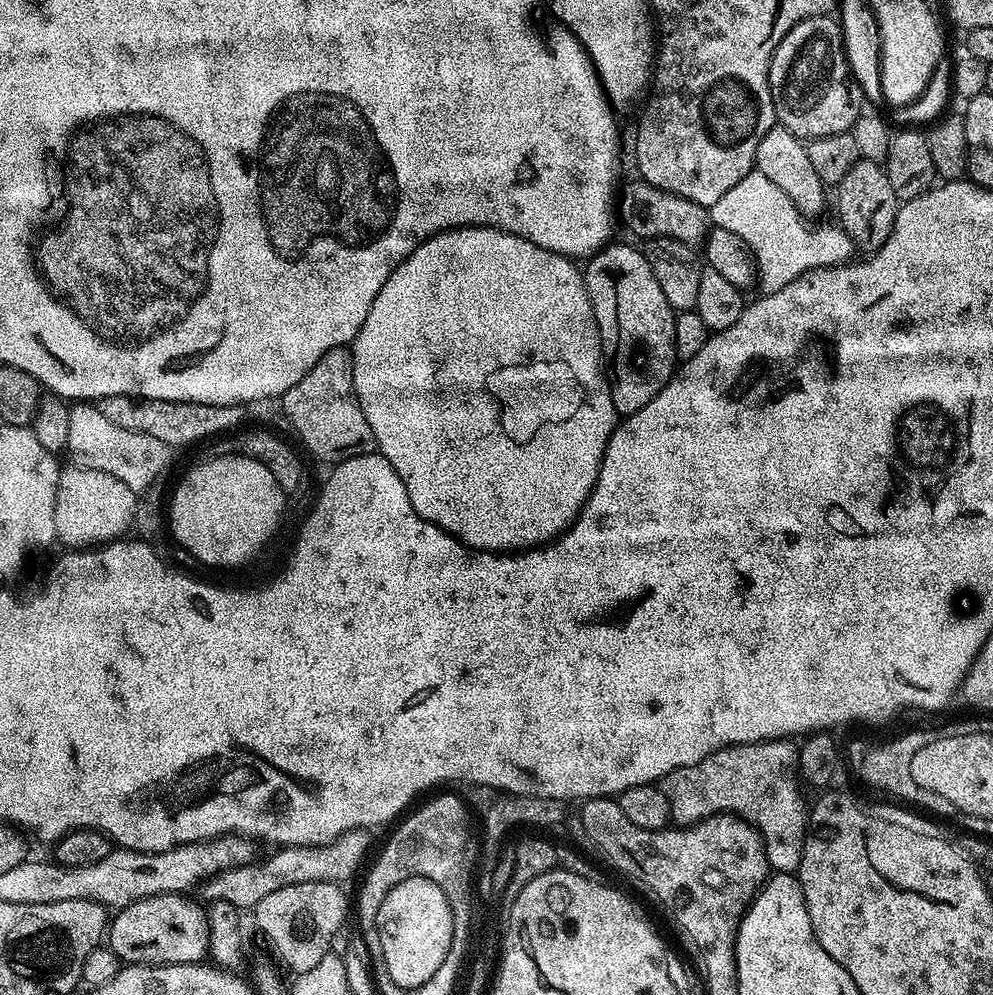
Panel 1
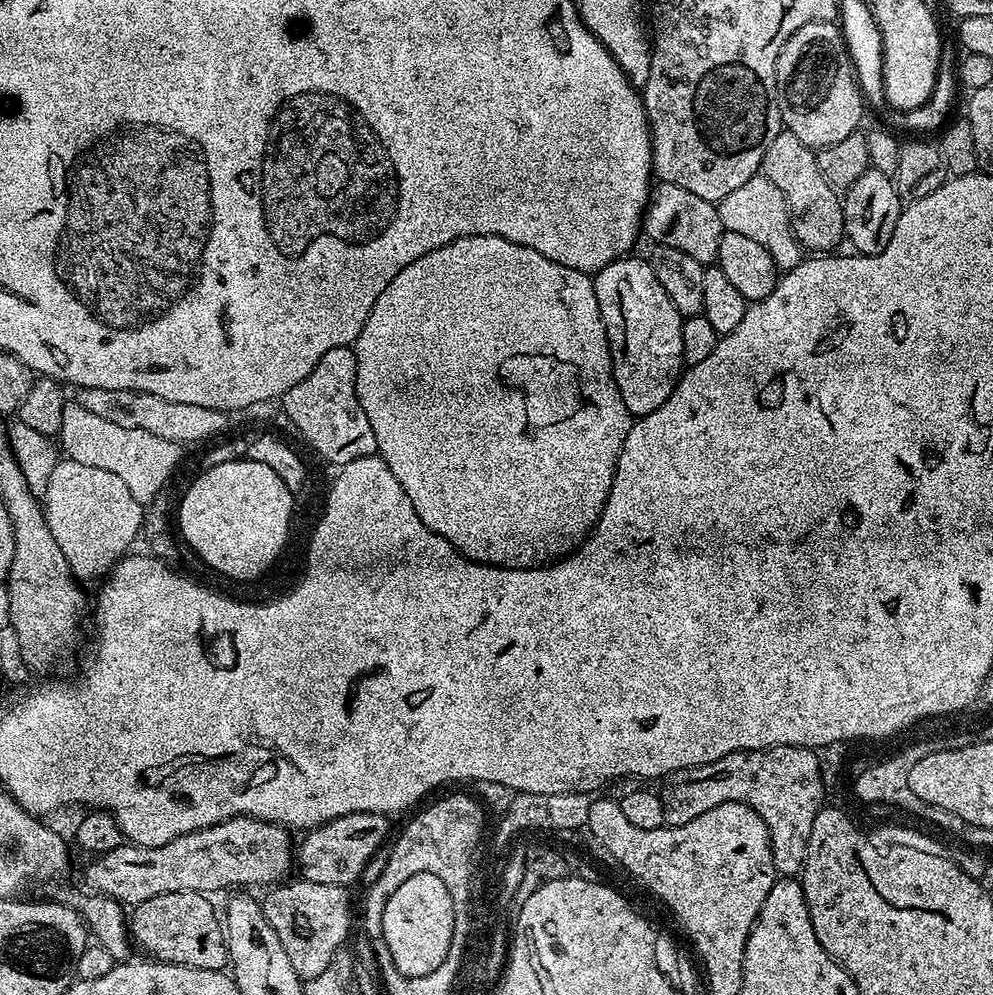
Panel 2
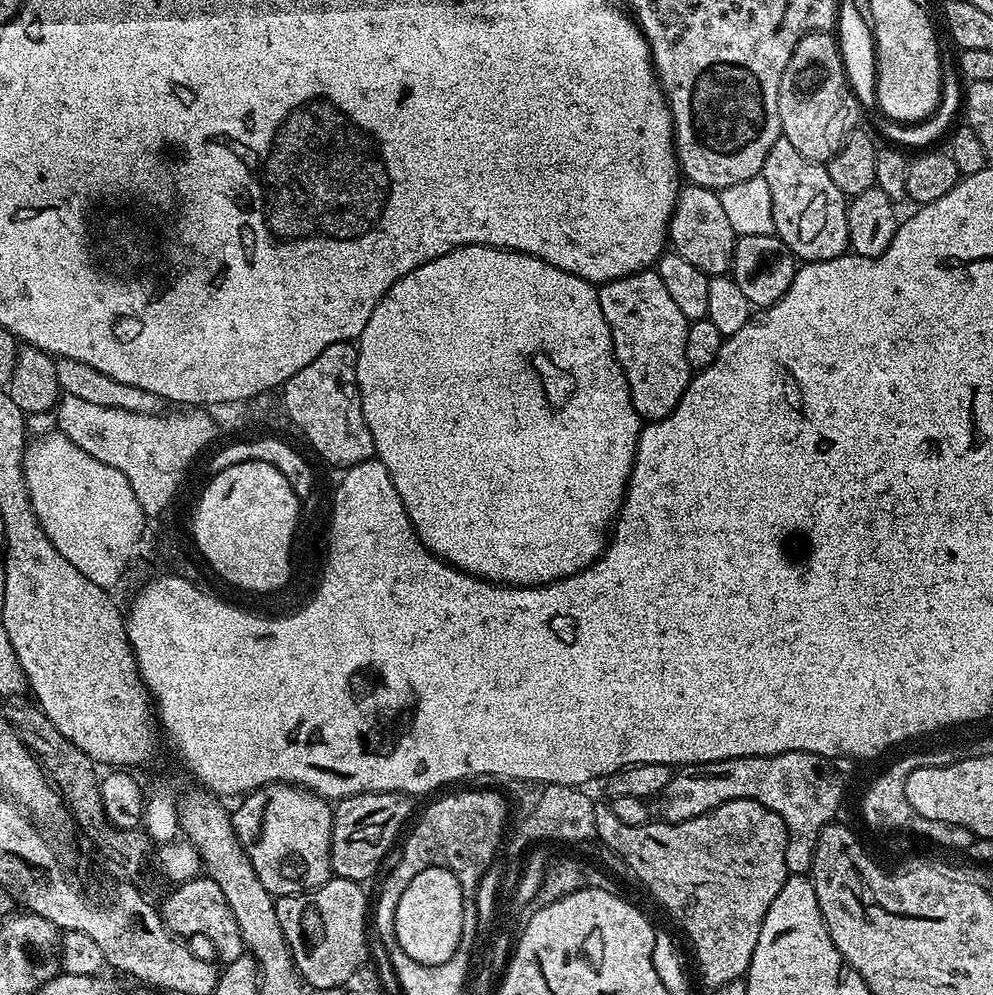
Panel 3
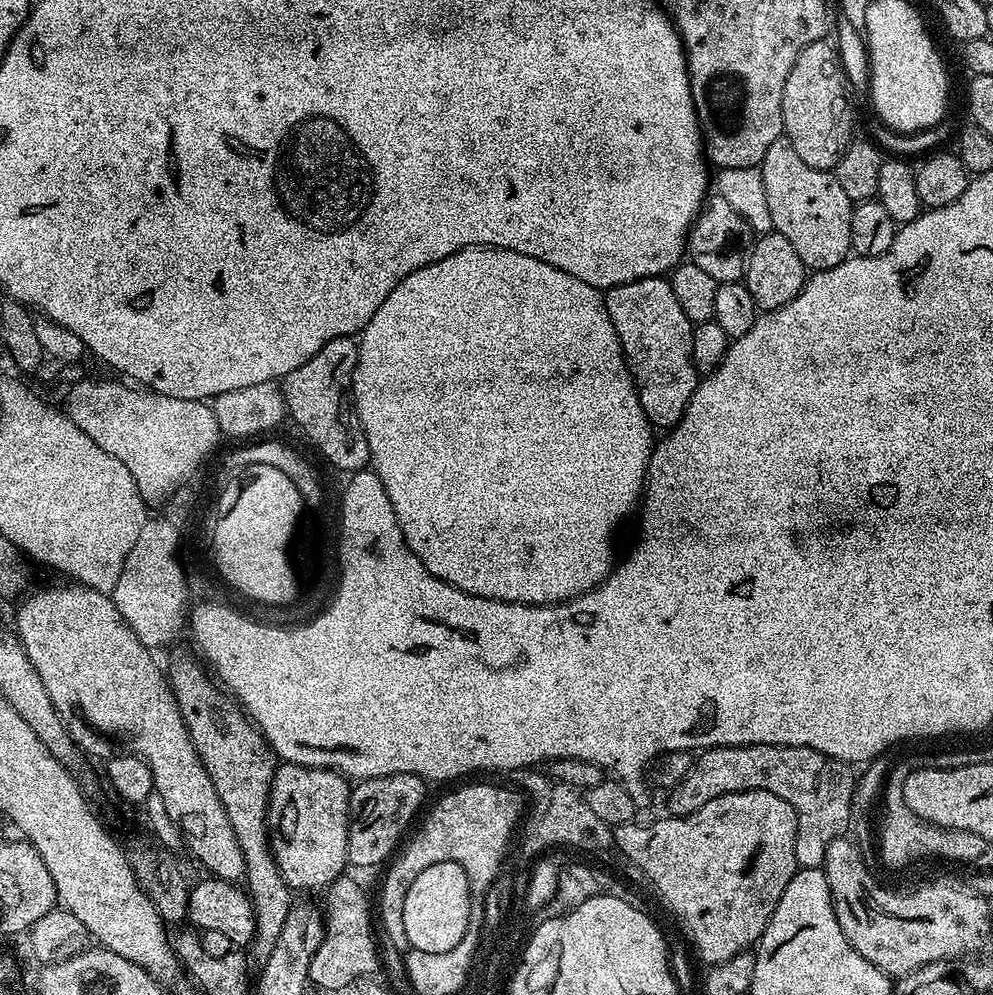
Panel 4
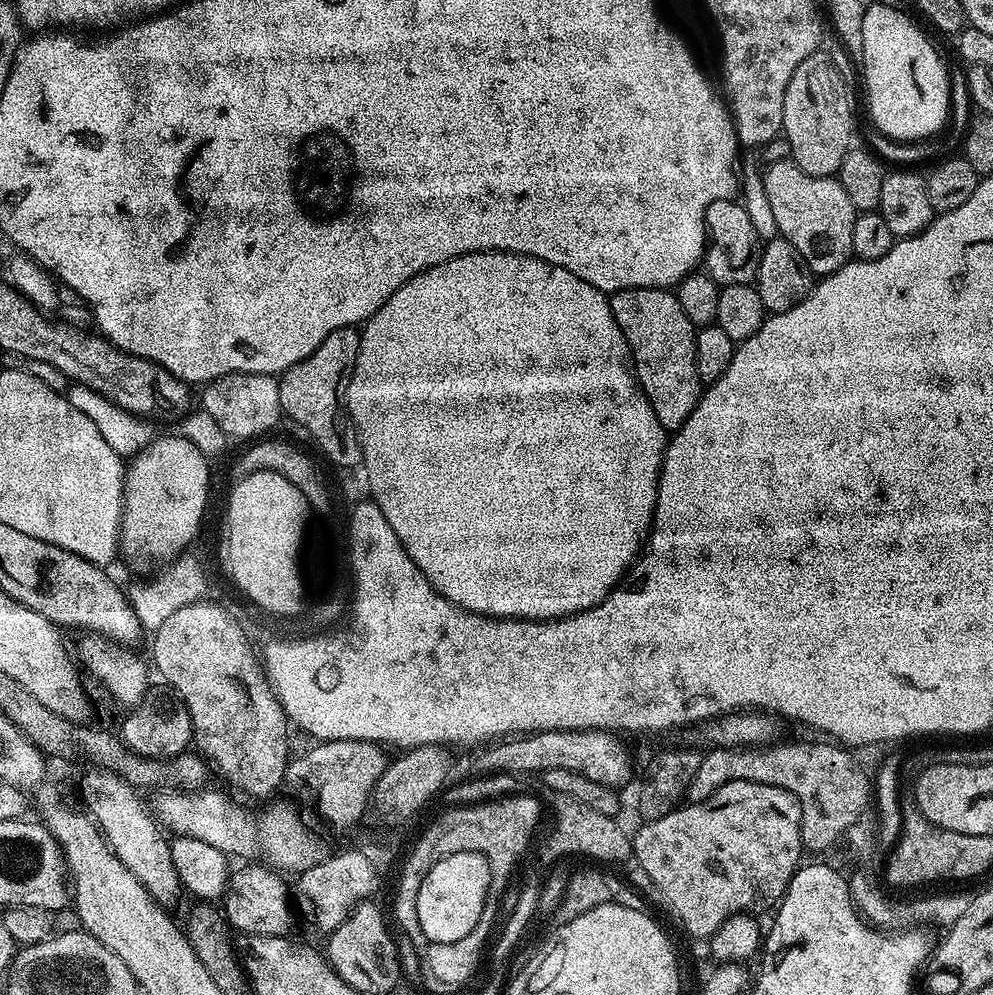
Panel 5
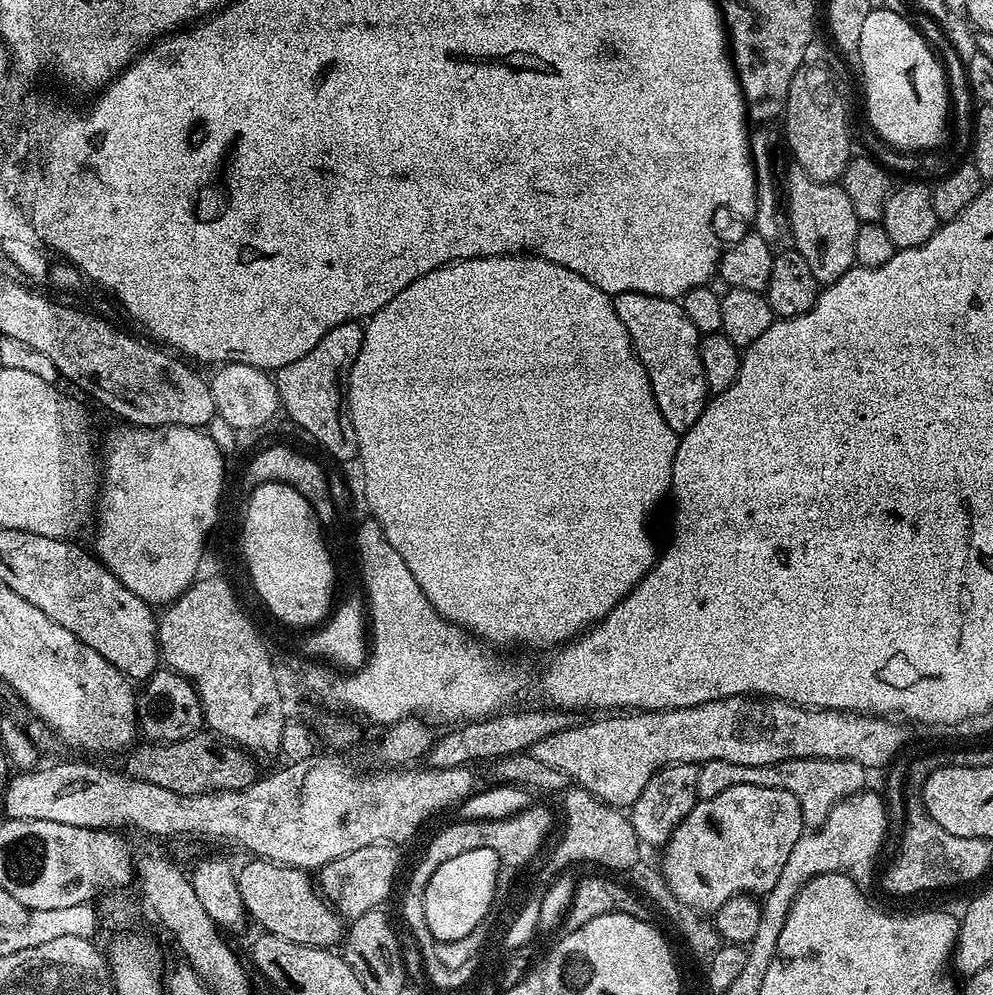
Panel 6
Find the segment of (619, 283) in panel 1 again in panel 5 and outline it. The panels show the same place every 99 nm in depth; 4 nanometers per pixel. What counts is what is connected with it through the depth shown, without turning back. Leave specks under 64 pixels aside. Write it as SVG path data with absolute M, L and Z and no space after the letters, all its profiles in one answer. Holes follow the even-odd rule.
M666 288L618 290L609 295L608 301L614 314L614 322L618 322L628 343L628 349L632 351L632 367L636 369L636 381L640 383L640 389L644 391L654 410L654 418L662 422L665 432L669 434L677 432L686 422L686 418L690 418L694 406L702 395L702 385L694 362L697 325L692 324L690 318L686 318L675 291Z

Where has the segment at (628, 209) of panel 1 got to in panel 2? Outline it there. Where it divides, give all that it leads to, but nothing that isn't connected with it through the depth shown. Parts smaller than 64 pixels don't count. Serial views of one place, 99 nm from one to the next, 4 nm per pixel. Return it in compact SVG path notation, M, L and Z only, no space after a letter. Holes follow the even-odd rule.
M658 182L652 192L642 225L645 235L649 235L653 243L674 246L690 258L697 259L700 264L711 265L726 231L719 207L713 201L699 198L698 194L673 183Z

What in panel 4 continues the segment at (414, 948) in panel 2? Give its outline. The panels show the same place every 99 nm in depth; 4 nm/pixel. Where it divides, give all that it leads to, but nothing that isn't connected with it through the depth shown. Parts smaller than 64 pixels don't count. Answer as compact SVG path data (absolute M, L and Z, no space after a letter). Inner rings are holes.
M434 862L434 866L426 866L414 882L410 882L410 890L406 890L406 898L402 902L402 926L405 933L414 943L415 951L426 954L442 954L446 950L454 950L468 929L470 910L472 909L472 891L466 878L466 870L458 866L458 862Z

